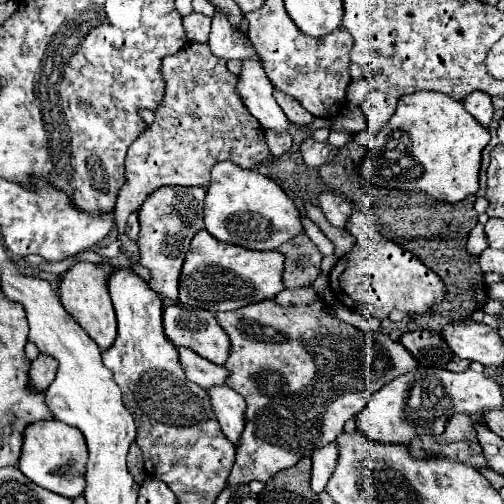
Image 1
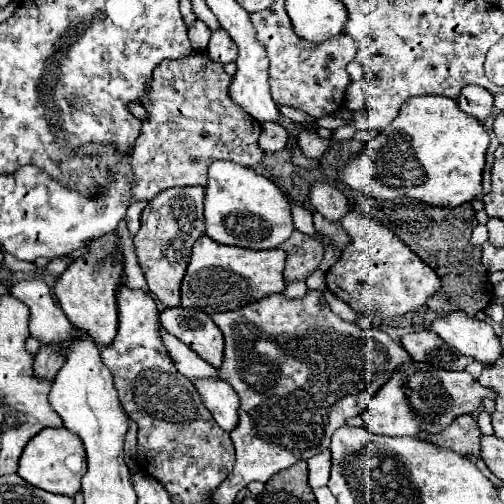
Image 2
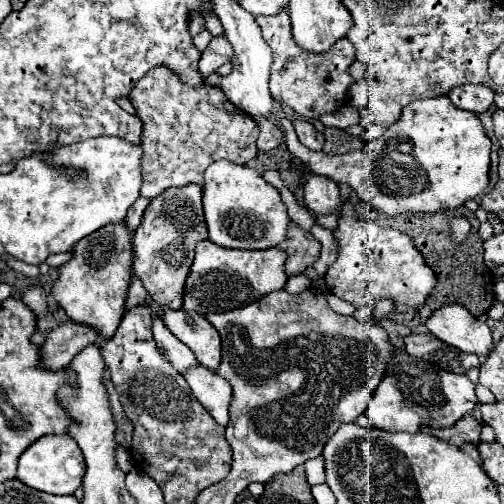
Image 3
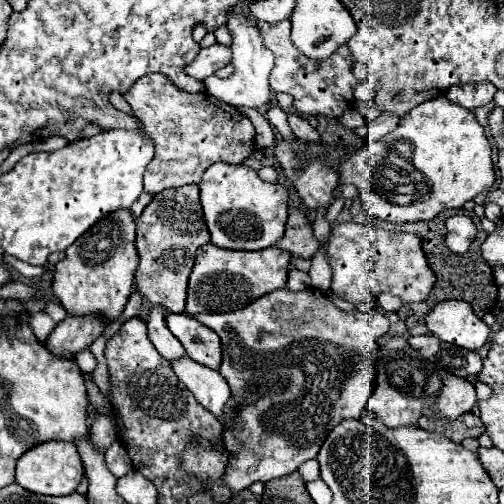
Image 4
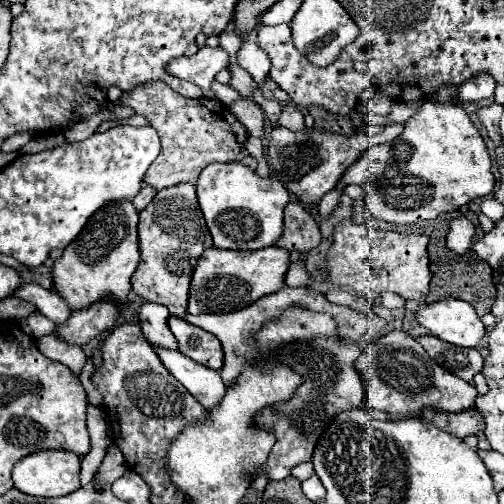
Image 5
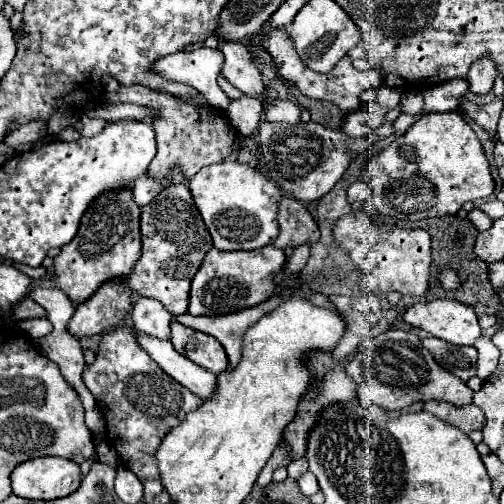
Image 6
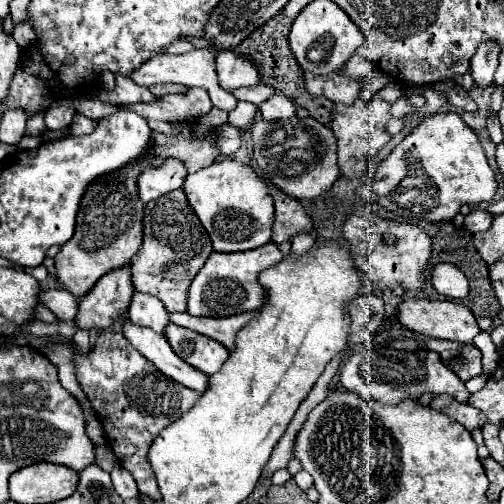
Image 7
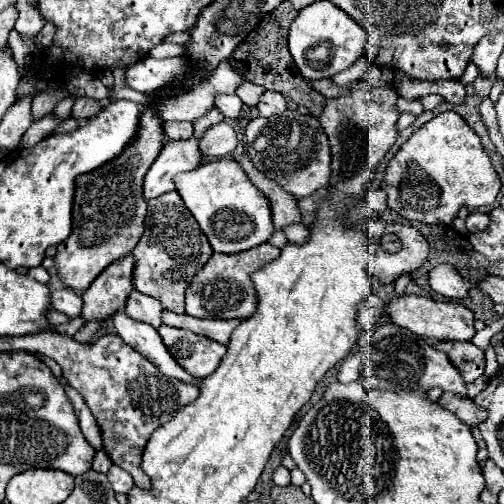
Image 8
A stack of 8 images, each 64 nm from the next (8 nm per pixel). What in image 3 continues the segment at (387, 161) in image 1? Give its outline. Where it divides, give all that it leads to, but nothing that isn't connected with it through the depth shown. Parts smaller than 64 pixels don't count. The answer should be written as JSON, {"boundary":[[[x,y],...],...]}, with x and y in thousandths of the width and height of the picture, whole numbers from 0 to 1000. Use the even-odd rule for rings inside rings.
{"boundary":[[[889,190],[877,194],[845,194],[845,198],[821,198],[810,210],[802,210],[798,230],[786,246],[778,246],[754,274],[726,282],[718,298],[702,298],[679,310],[651,310],[643,302],[611,302],[587,262],[575,238],[556,230],[556,250],[567,262],[567,290],[599,329],[607,329],[623,345],[643,345],[671,365],[690,365],[702,381],[710,381],[714,393],[734,401],[742,413],[770,429],[786,429],[798,421],[865,421],[873,413],[909,413],[925,397],[952,389],[968,369],[968,333],[972,333],[972,274],[948,238],[944,226],[921,222],[897,206]]]}

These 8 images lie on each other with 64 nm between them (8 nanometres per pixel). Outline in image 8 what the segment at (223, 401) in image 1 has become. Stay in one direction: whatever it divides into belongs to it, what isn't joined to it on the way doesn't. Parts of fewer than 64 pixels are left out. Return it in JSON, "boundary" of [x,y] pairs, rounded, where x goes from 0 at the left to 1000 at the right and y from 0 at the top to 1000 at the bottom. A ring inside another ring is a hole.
{"boundary":[[[246,615],[230,619],[222,627],[222,639],[226,639],[226,651],[230,651],[234,667],[250,683],[258,683],[270,698],[286,702],[325,746],[361,754],[361,758],[381,762],[381,766],[393,766],[397,762],[397,754],[389,746],[381,746],[377,738],[369,738],[345,714],[345,706],[333,698],[333,690],[317,675],[317,663],[298,643],[278,643],[278,639],[262,635]]]}

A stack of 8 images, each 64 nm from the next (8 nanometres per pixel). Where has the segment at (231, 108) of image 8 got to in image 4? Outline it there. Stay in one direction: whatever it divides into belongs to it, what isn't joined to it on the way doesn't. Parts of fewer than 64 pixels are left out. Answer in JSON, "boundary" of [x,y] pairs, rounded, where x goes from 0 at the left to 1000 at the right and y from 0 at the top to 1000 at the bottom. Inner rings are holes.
{"boundary":[[[425,83],[413,95],[401,95],[397,107],[389,111],[389,119],[369,135],[373,147],[381,147],[389,159],[405,159],[413,151],[421,151],[429,139],[444,135],[460,115],[460,99],[448,87]]]}

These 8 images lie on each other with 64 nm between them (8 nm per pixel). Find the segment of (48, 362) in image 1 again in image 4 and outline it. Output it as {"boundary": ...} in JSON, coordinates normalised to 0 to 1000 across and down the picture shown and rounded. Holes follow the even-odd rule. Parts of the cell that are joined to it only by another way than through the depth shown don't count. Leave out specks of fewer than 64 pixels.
{"boundary":[[[131,627],[111,643],[91,675],[91,690],[119,714],[143,710],[151,698],[179,690],[179,683],[206,659],[210,643],[187,627]]]}

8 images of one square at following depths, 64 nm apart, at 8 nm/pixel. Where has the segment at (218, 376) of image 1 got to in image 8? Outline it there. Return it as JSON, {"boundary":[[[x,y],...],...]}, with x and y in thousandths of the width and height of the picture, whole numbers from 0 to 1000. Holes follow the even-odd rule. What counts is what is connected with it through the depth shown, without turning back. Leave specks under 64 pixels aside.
{"boundary":[[[266,575],[254,591],[254,603],[250,603],[250,623],[274,639],[290,639],[290,643],[302,643],[306,651],[317,651],[321,647],[321,603],[294,587],[294,583],[282,583],[274,575]]]}

